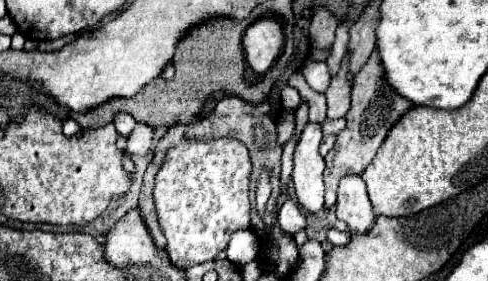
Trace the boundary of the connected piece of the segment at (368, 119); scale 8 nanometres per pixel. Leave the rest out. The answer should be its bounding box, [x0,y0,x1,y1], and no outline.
[325,52,411,206]

